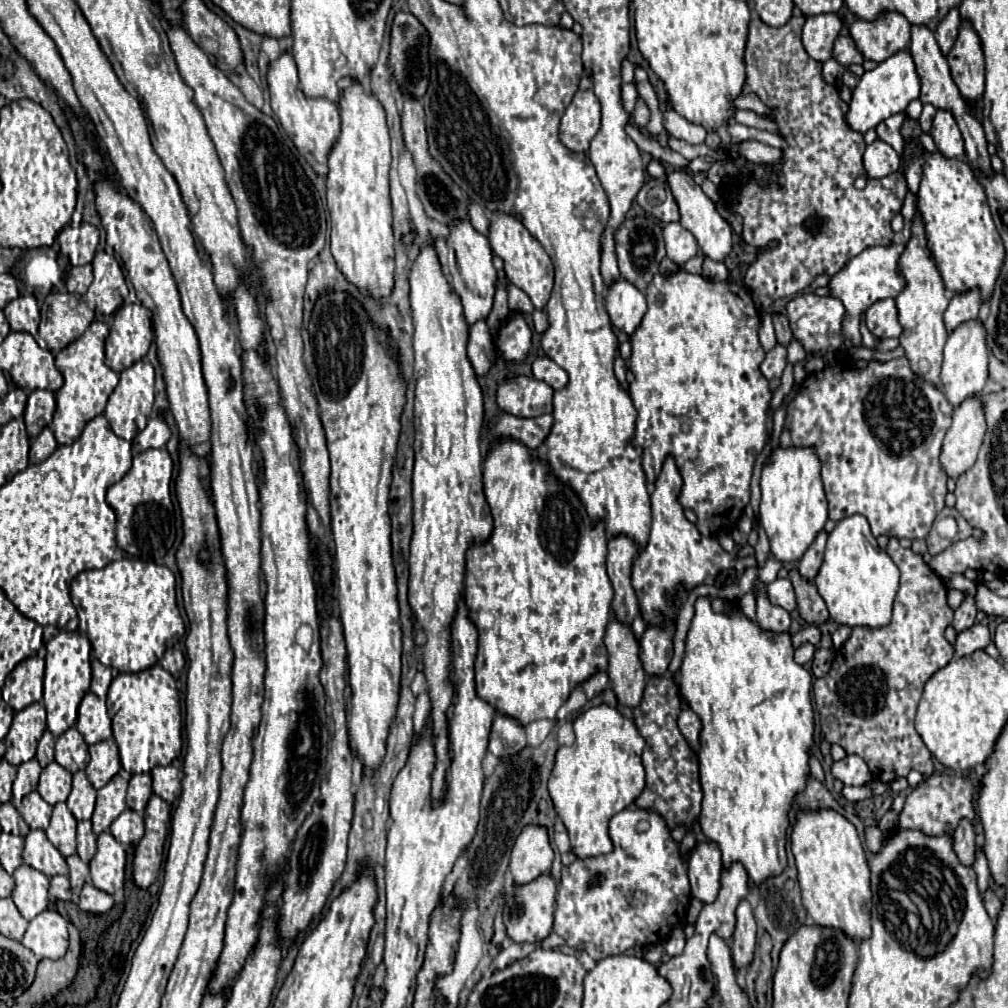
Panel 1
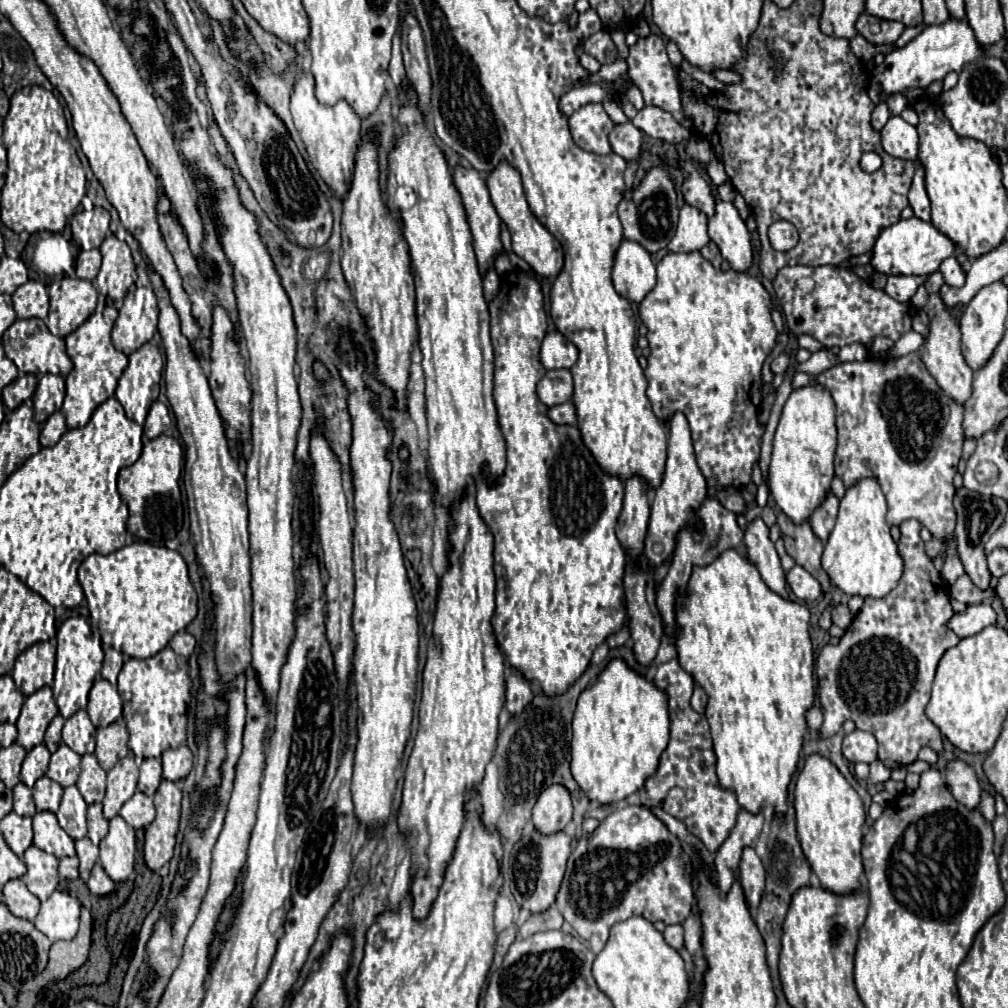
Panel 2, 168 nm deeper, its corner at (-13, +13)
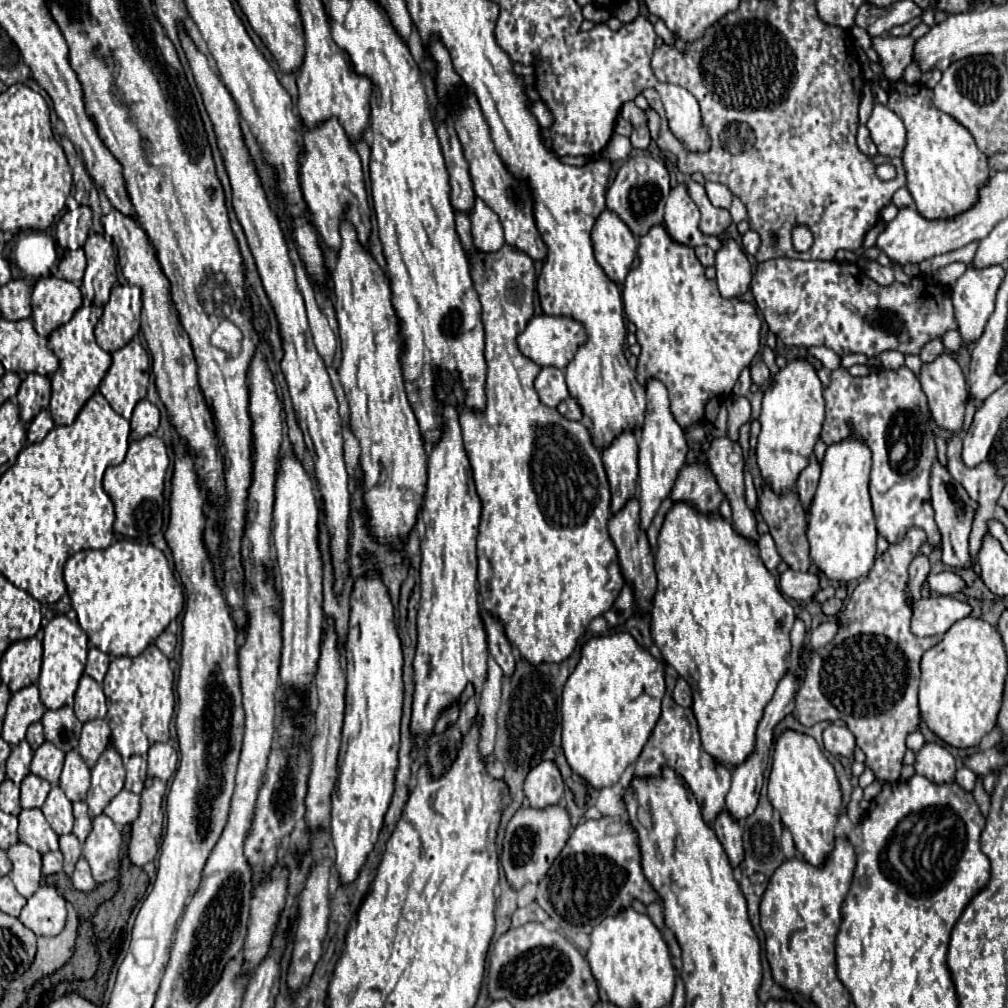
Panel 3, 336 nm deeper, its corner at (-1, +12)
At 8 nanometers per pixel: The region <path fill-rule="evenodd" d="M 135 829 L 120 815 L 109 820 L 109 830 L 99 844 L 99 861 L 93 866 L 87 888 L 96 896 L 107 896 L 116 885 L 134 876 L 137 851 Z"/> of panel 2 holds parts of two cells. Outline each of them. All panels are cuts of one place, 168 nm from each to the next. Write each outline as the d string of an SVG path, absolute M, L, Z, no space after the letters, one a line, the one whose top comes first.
M120 815L109 820L109 830L99 844L99 861L115 884L134 876L137 851L135 829Z
M100 861L93 866L89 879L87 880L87 888L96 896L107 896L116 889L115 882L106 874Z

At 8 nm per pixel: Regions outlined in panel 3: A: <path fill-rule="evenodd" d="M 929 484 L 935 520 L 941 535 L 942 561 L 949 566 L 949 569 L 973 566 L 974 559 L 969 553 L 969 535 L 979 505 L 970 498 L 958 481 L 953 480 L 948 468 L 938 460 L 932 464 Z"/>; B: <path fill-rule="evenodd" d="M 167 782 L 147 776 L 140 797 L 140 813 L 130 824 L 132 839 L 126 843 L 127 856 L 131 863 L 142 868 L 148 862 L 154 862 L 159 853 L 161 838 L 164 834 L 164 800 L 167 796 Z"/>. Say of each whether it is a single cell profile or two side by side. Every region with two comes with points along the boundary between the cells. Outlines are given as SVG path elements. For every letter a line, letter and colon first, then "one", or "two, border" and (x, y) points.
A: one
B: one

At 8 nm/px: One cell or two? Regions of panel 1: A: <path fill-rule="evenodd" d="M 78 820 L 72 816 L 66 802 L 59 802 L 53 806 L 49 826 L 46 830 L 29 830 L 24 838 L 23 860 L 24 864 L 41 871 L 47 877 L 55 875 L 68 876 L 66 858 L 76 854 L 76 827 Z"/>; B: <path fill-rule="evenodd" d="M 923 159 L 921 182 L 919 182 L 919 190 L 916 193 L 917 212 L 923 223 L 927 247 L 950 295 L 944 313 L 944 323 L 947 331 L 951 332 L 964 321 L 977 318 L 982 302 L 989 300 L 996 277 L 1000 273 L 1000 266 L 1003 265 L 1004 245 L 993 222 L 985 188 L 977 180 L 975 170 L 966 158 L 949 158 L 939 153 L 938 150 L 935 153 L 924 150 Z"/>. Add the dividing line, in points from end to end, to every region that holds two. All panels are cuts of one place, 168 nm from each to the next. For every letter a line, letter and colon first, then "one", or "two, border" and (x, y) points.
A: two, border (45, 830), (44, 832), (48, 840), (66, 857)
B: two, border (950, 295), (962, 289), (976, 286), (981, 291), (981, 298), (983, 300)

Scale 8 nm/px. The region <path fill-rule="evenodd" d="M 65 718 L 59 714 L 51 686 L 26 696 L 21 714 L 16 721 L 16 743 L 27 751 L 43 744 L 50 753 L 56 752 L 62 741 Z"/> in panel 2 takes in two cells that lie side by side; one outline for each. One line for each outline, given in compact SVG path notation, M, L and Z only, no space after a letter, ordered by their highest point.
M44 686L26 696L15 724L18 729L16 743L27 751L43 744L46 729L58 714L51 686Z
M58 714L52 719L50 725L46 729L44 735L44 745L48 747L50 753L56 752L60 744L63 744L62 741L62 730L65 724L65 718Z

